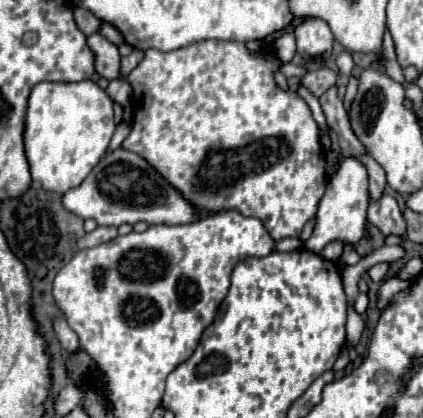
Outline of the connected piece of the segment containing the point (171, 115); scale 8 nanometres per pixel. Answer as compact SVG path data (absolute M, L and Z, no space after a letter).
M198 41L188 47L167 53L156 51L156 49L146 49L144 59L128 75L132 91L134 91L132 93L134 123L132 123L130 135L122 143L122 149L128 149L144 157L172 187L176 187L182 193L182 197L196 209L198 215L212 213L212 211L224 211L224 209L236 209L242 215L258 217L276 241L284 237L298 237L304 223L314 217L318 201L324 195L324 189L326 189L324 165L326 163L324 163L324 151L322 151L320 137L318 137L318 127L316 127L316 121L312 119L310 107L294 91L282 91L276 85L274 73L278 69L280 69L280 61L268 59L268 51L260 51L260 55L254 55L246 47L246 43L238 43L238 41Z

